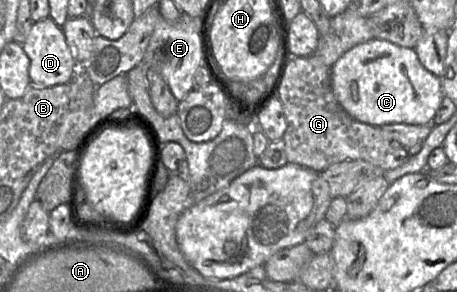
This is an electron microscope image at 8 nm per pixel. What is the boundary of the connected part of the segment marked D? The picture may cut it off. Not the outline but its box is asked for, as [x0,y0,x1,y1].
[23,17,78,88]

